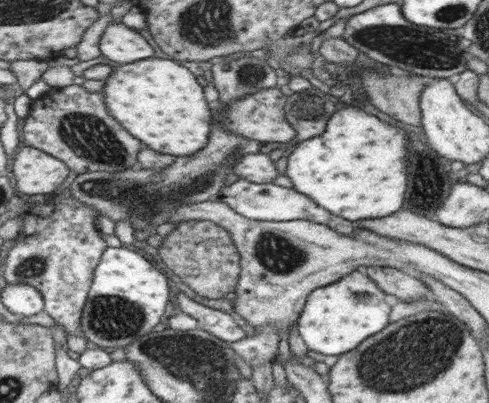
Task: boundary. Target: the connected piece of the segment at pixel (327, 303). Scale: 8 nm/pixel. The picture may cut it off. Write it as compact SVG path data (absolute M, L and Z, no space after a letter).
M354 270L350 274L340 277L339 280L308 294L307 302L299 314L297 330L308 350L324 354L324 356L328 356L328 354L339 356L350 353L350 350L354 350L362 340L366 340L368 336L372 336L378 330L388 326L388 318L392 318L392 302L388 302L388 294L380 290L372 278Z

